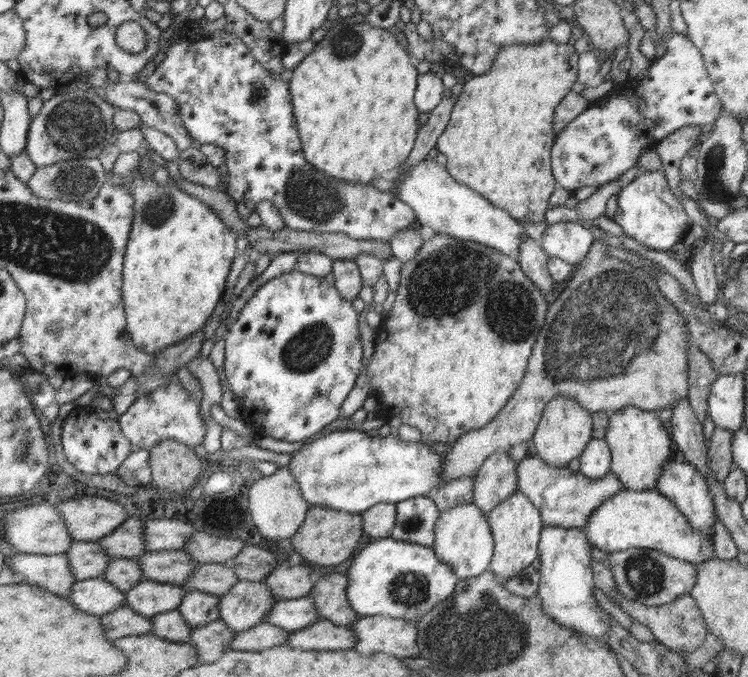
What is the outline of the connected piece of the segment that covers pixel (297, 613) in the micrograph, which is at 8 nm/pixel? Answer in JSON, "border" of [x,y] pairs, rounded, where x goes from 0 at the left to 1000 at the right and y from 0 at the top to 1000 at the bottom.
{"border":[[[414,882],[369,886],[356,920],[377,928],[385,935],[413,926],[428,911]]]}

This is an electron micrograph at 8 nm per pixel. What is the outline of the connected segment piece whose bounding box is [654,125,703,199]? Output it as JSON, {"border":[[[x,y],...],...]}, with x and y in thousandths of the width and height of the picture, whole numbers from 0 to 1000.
{"border":[[[917,186],[904,192],[890,205],[874,214],[876,223],[884,236],[884,251],[889,257],[892,273],[908,294],[914,288],[910,282],[909,241],[920,223],[934,213],[933,202],[940,189],[934,186]]]}

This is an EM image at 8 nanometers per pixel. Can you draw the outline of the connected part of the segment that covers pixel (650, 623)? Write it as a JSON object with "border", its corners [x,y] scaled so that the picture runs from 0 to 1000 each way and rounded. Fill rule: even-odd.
{"border":[[[828,874],[822,880],[824,892],[829,895],[834,904],[842,907],[848,917],[861,922],[872,932],[876,945],[888,951],[893,959],[906,966],[918,966],[924,960],[930,960],[940,951],[945,941],[945,922],[933,901],[926,883],[921,879],[912,879],[897,888],[894,892],[888,892],[880,897],[864,895],[848,886],[841,886],[832,880]]]}

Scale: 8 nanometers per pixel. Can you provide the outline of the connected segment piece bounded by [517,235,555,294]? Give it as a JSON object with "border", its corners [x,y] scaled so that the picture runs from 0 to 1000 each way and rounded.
{"border":[[[701,347],[694,363],[691,384],[697,393],[698,403],[730,434],[741,425],[742,414],[735,409],[731,396],[733,377],[723,363],[706,347]]]}

